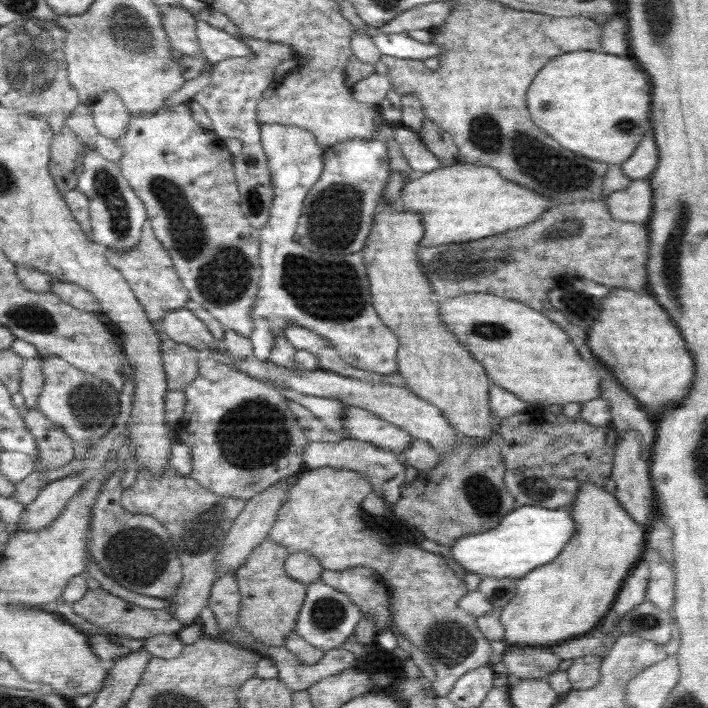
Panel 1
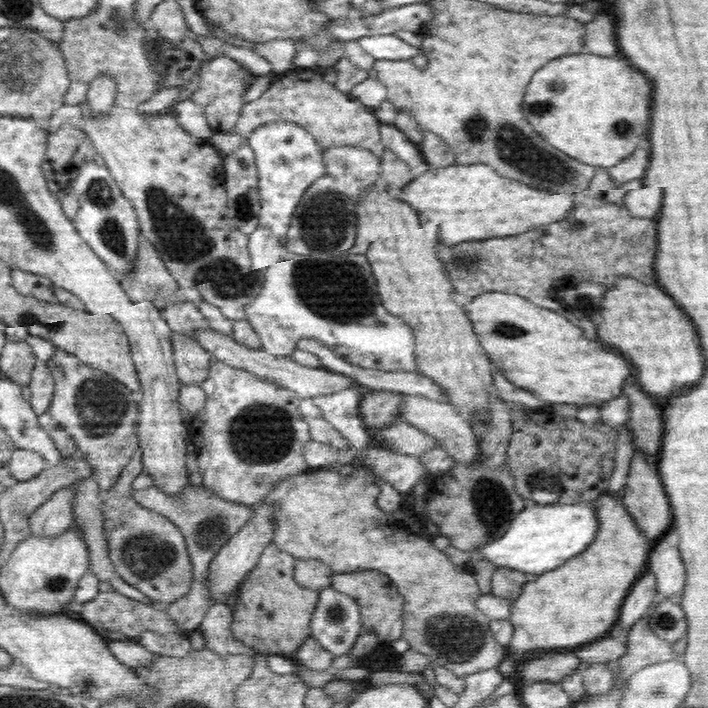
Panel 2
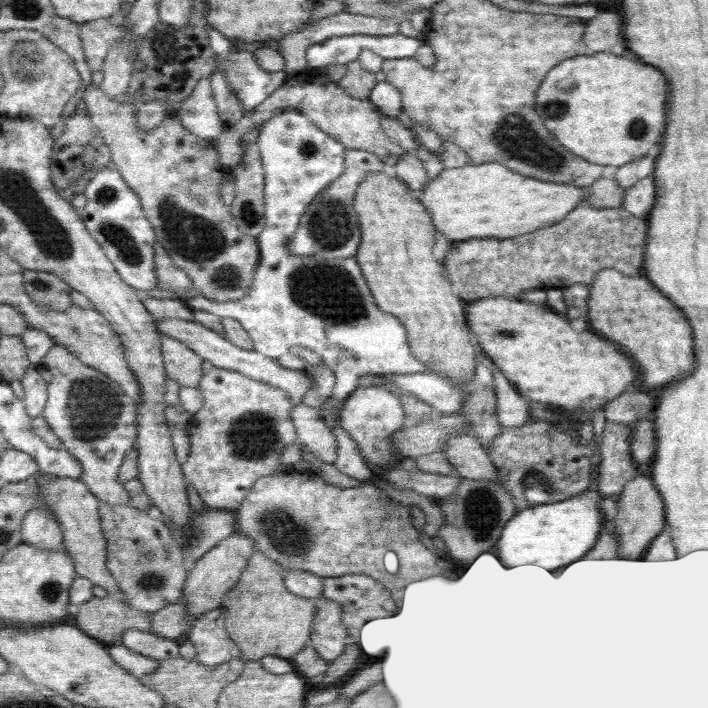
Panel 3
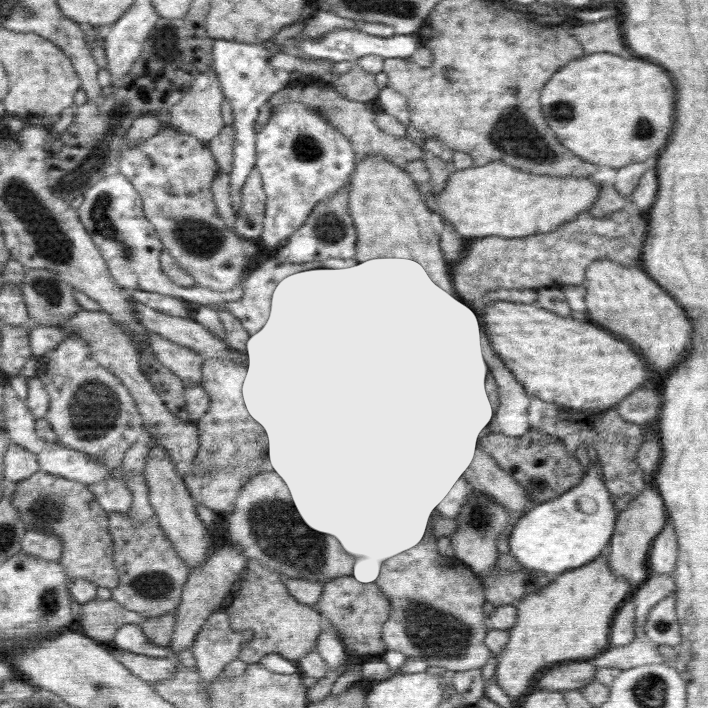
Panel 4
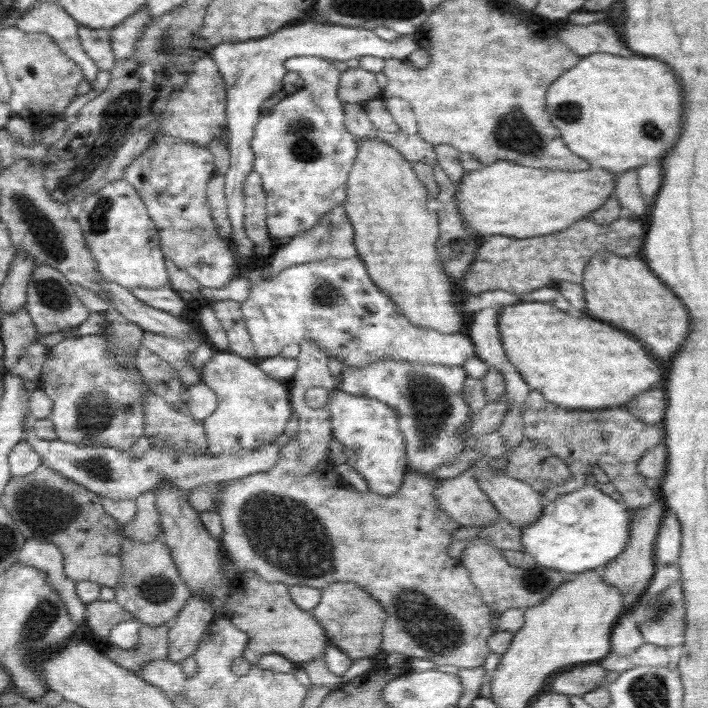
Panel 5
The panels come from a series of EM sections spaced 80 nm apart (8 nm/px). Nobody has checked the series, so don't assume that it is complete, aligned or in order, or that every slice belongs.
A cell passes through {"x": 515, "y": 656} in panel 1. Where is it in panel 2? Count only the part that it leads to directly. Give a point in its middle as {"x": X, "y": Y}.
{"x": 552, "y": 668}

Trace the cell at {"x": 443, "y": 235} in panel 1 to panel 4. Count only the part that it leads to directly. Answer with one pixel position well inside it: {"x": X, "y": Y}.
{"x": 489, "y": 201}

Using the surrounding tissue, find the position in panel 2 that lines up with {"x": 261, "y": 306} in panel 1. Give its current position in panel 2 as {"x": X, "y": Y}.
{"x": 270, "y": 305}

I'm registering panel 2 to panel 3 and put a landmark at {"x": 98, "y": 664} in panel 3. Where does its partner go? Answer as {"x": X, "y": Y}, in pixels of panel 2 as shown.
{"x": 107, "y": 663}

